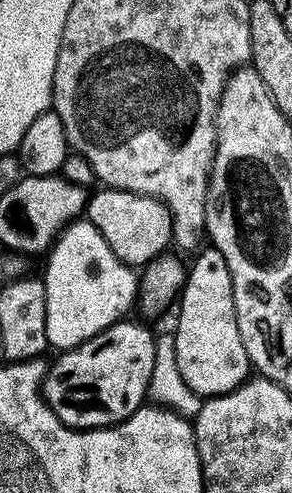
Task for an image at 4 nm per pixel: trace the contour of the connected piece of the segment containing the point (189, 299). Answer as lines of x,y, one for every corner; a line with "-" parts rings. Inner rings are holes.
209,245
203,246
193,259
194,264
189,264
186,284
182,287
177,304
178,328
172,331
176,365
180,369
180,377
188,381
188,389
203,397
213,397
235,391
246,382
252,364
236,325
236,305
232,297
228,261
224,261
222,254

